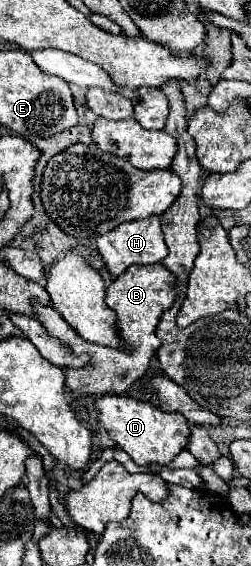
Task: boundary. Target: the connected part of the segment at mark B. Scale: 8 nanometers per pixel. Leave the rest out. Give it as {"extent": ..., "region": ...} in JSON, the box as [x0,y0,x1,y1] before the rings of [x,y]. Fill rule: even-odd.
{"extent":[33,264,175,398],"region":[[[163,264],[131,266],[127,272],[117,276],[113,280],[113,284],[107,288],[105,302],[117,316],[117,332],[119,332],[119,338],[123,340],[123,350],[99,346],[99,344],[87,344],[77,332],[73,332],[73,328],[51,306],[33,302],[37,320],[47,328],[47,332],[53,338],[61,340],[67,348],[71,348],[73,354],[89,354],[91,356],[91,360],[79,370],[65,368],[65,376],[67,376],[65,386],[71,390],[73,398],[125,394],[147,372],[149,360],[159,348],[159,338],[155,336],[157,322],[159,322],[161,314],[175,302],[175,278],[173,278],[173,274],[169,274],[163,268]]]}

